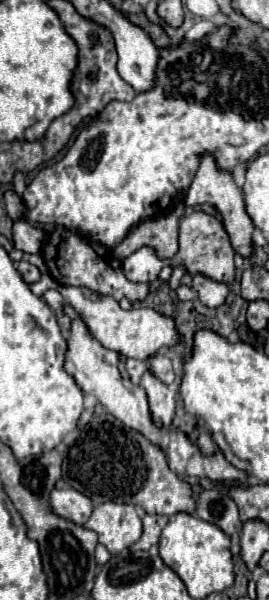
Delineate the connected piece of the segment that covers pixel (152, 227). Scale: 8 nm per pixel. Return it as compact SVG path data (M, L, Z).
M178 203L172 205L172 209L166 215L142 221L126 235L126 239L118 247L114 247L114 253L120 259L124 259L132 255L136 249L150 245L162 259L170 259L178 251L178 223L182 219L182 213L184 205Z

